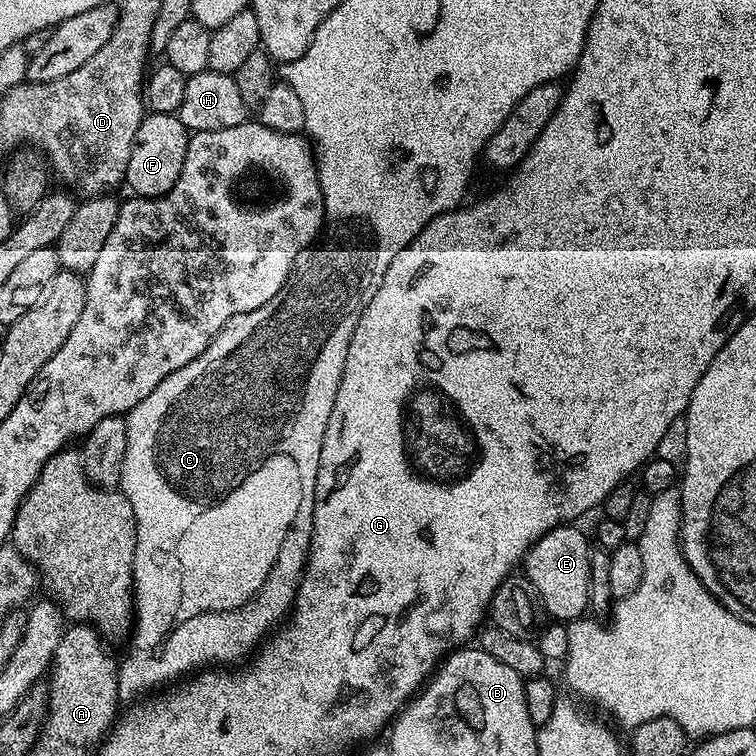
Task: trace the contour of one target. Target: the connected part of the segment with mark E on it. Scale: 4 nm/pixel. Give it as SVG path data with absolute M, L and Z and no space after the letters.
M571 523L559 524L554 530L542 534L529 548L522 561L523 575L534 586L539 603L553 621L579 620L589 611L590 562L593 549L588 540Z

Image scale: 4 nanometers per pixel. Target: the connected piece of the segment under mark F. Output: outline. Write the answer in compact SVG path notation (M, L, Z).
M148 112L134 134L134 146L130 150L130 162L126 166L124 179L137 197L165 196L178 182L182 174L182 162L186 162L189 131L180 121L179 115L171 112Z

